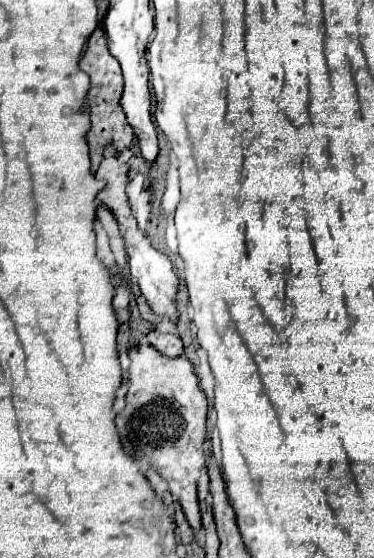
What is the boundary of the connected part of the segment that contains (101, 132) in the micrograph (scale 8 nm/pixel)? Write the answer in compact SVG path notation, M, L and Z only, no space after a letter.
M96 29L88 41L88 49L80 61L80 69L90 75L90 91L88 91L88 101L90 101L90 119L92 119L92 129L88 131L88 145L90 145L90 159L92 159L92 169L98 169L98 163L102 161L102 147L106 143L114 143L118 151L126 151L132 141L134 141L134 131L126 121L126 115L120 107L120 95L122 95L122 71L120 63L110 55L106 37L102 29Z

